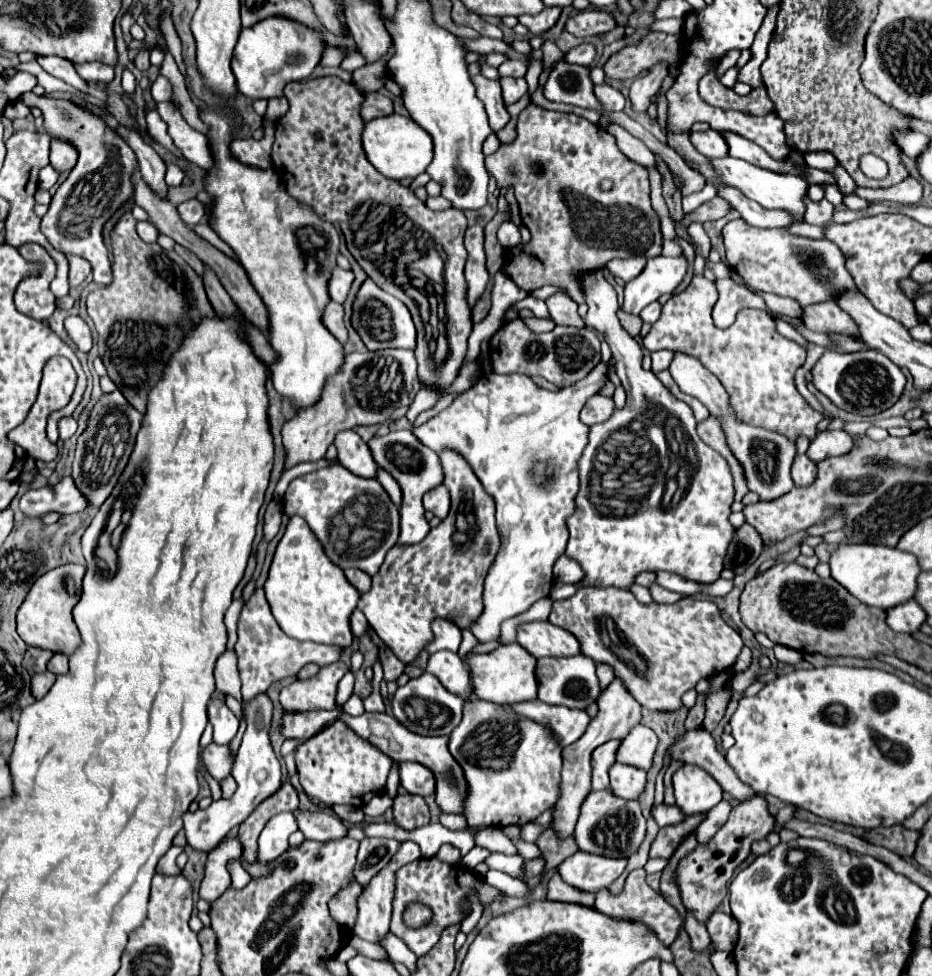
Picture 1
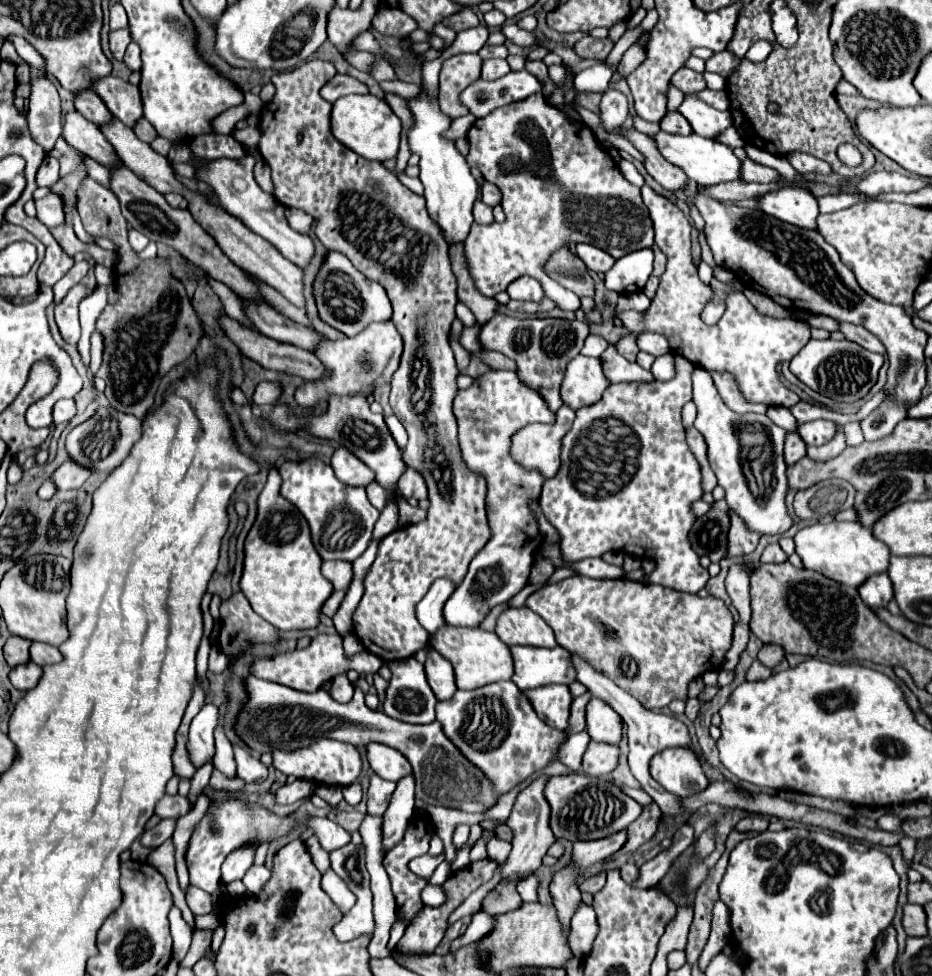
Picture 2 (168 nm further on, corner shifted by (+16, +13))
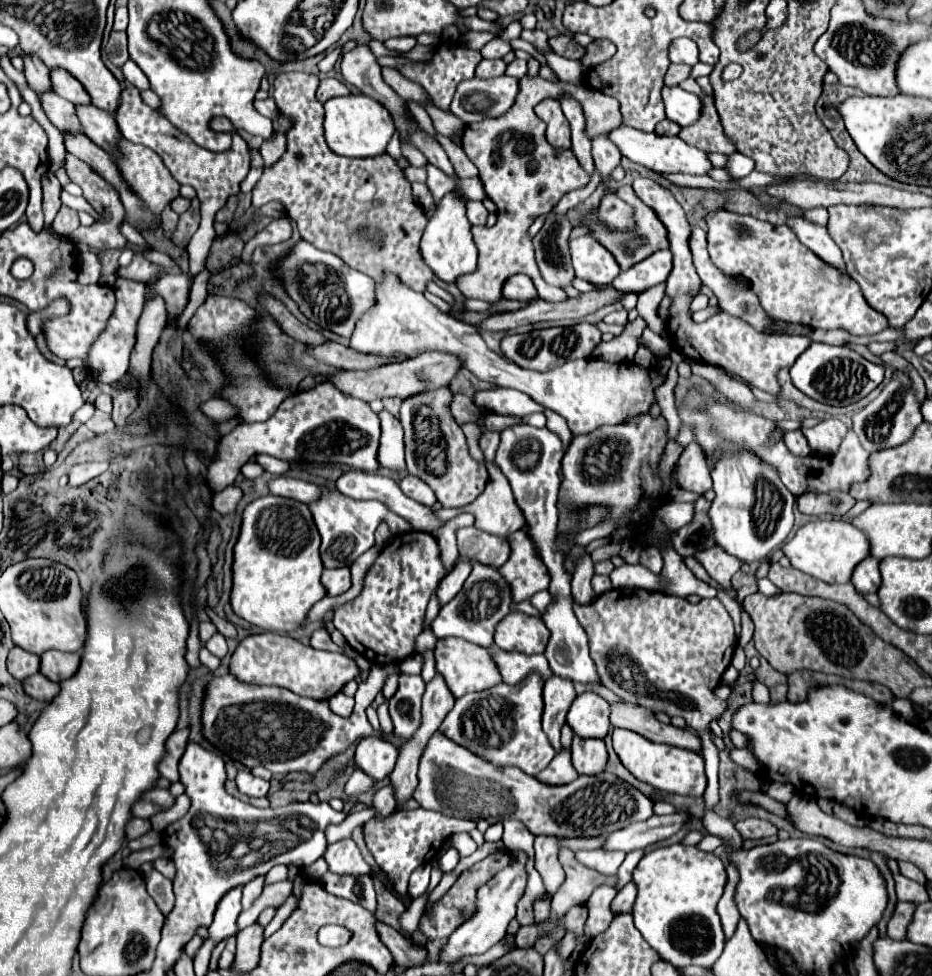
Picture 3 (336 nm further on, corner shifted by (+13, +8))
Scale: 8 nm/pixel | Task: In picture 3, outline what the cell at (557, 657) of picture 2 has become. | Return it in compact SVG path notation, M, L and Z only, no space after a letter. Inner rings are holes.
M497 647L491 649L491 655L495 657L495 663L499 665L503 681L507 685L517 685L519 681L527 679L531 673L539 673L543 681L553 677L545 655L525 655L519 651L503 651Z

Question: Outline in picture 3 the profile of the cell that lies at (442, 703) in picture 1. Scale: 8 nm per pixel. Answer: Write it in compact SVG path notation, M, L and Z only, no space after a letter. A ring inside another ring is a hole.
M399 675L399 689L389 699L389 715L393 719L395 735L405 739L419 729L423 693L425 681L421 675Z

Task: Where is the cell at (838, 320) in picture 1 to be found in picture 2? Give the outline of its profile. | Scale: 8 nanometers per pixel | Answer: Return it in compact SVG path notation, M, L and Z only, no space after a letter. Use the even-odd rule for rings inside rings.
M842 322L842 324L840 324L840 332L842 332L848 340L860 344L862 348L866 348L866 350L870 350L870 352L886 354L884 344L882 344L874 334L870 334L866 328L862 328L862 326L854 326L854 324L844 324L844 322Z

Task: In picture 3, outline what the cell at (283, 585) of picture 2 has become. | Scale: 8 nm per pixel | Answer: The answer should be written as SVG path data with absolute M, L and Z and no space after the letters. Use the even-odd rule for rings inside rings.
M277 495L251 501L243 511L241 535L235 545L233 611L265 631L297 631L305 623L309 609L327 595L319 581L323 571L319 543L317 527L305 503Z

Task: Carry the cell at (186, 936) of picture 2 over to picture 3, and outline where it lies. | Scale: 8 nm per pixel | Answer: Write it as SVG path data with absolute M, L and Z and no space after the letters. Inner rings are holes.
M157 859L157 861L153 861L155 863L155 869L157 871L161 871L167 879L175 879L175 865L173 865L173 861L171 859Z

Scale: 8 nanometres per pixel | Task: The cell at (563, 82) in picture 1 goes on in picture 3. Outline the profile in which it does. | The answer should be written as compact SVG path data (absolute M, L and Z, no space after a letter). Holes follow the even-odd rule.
M495 77L495 79L477 79L463 81L457 87L457 93L451 103L451 113L459 117L465 125L483 121L485 117L499 117L509 111L519 95L517 77Z

